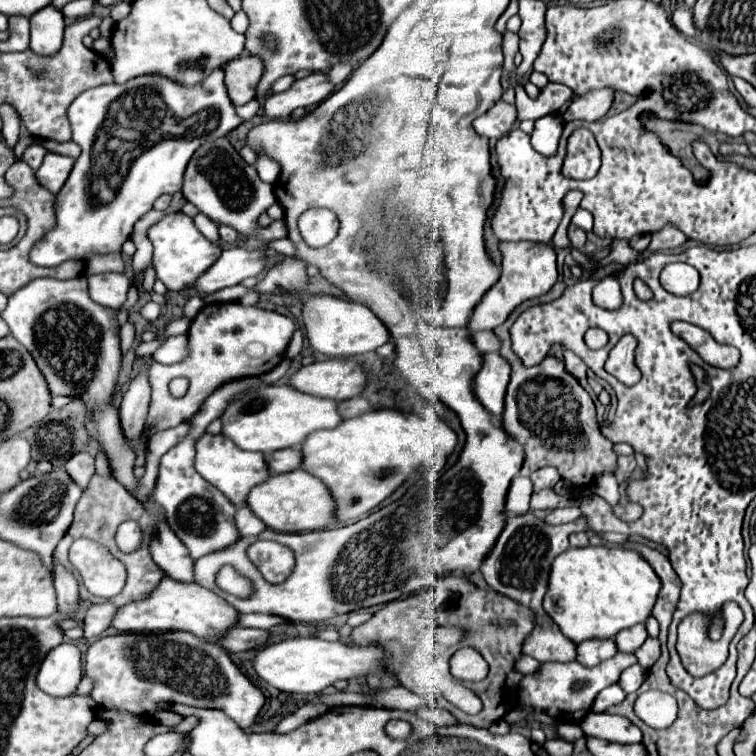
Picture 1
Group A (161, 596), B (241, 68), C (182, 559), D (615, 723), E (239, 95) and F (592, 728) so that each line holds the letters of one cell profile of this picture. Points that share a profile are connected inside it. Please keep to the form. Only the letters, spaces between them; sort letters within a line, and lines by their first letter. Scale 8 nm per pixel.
A
B E
C
D F

